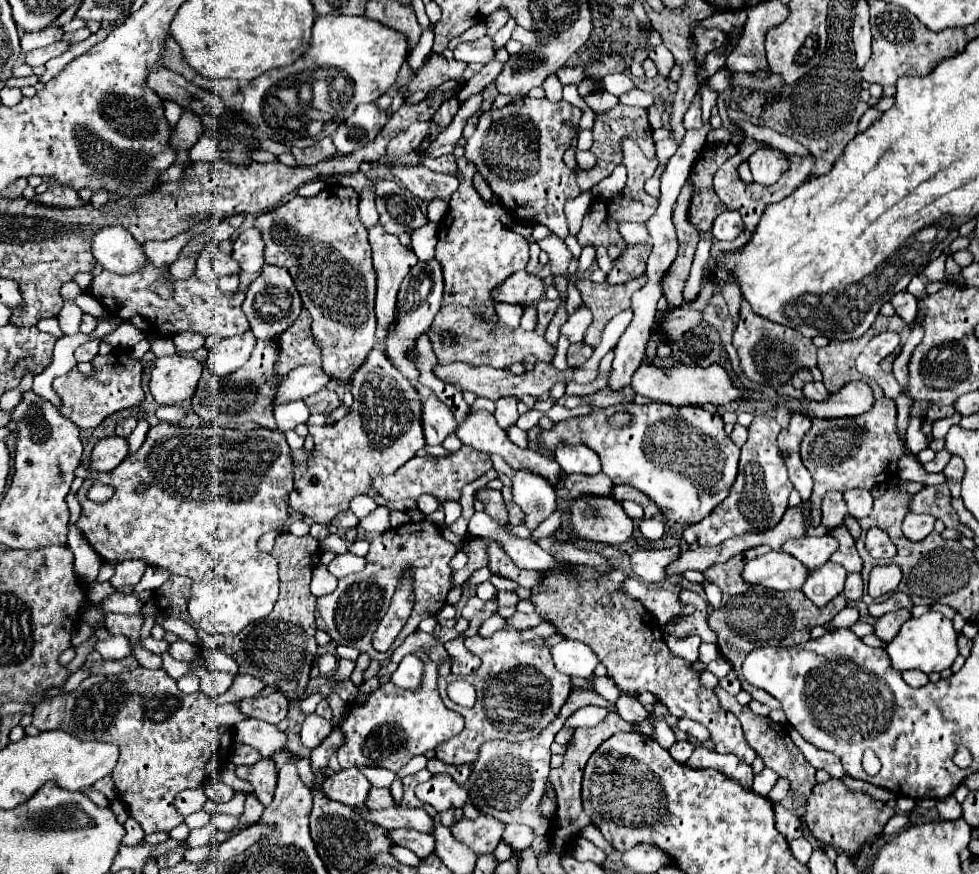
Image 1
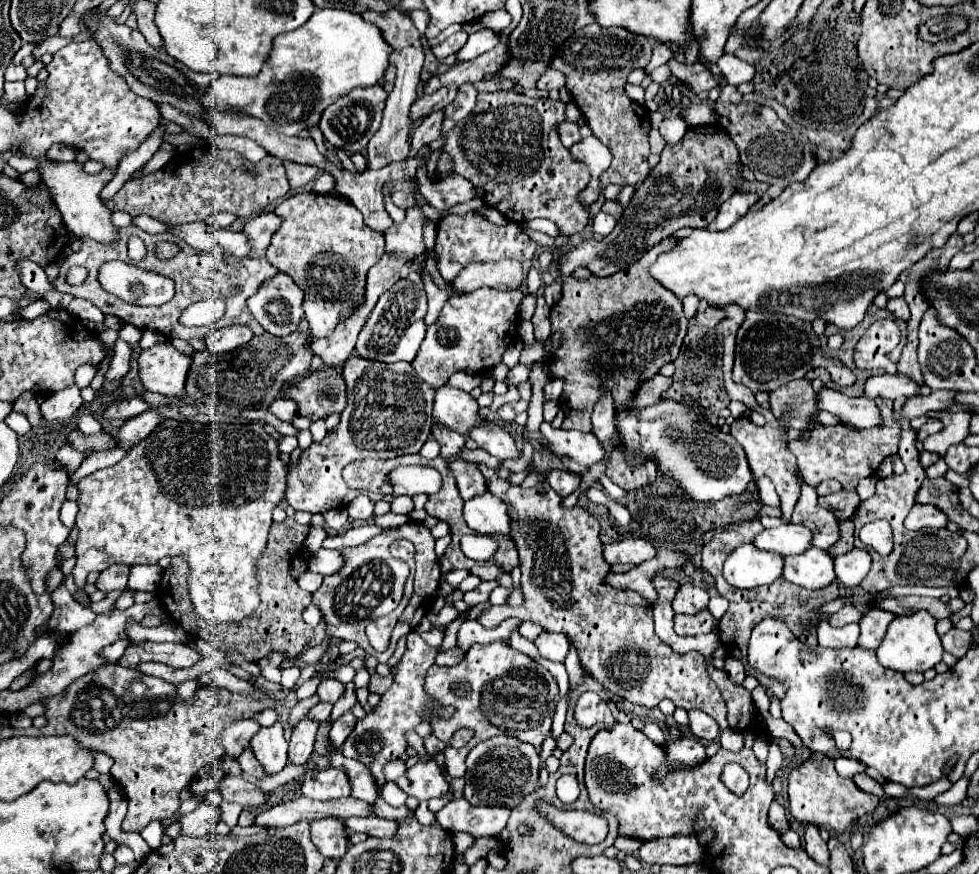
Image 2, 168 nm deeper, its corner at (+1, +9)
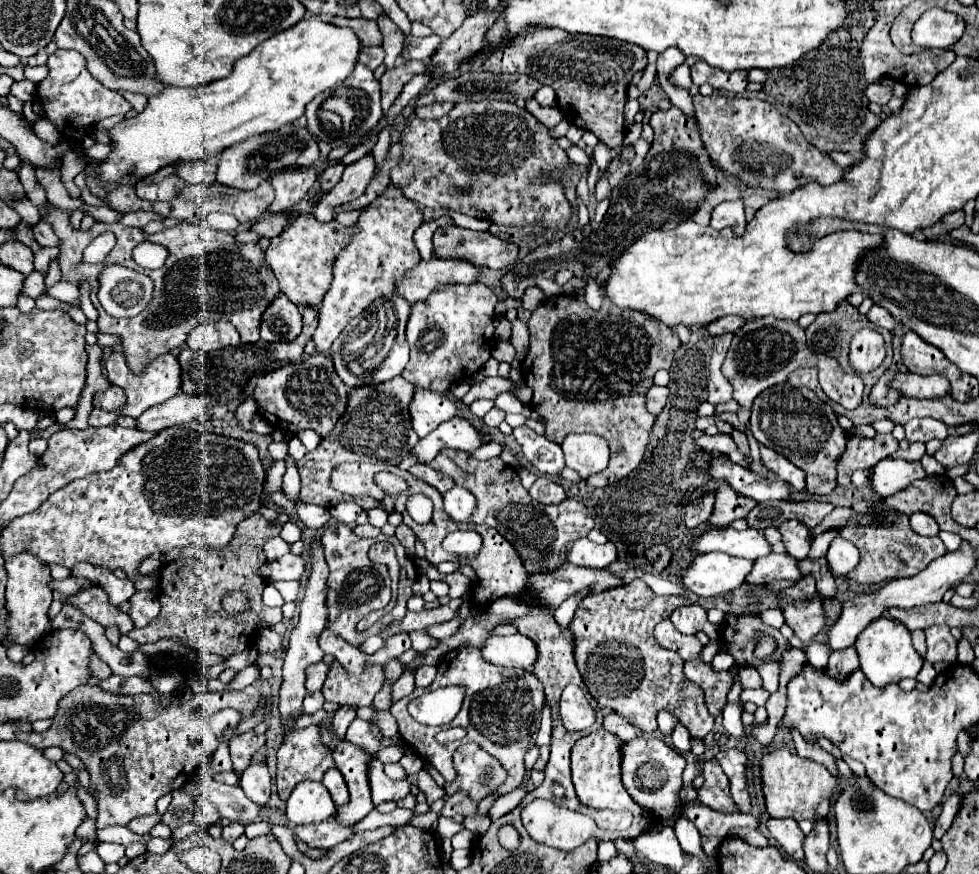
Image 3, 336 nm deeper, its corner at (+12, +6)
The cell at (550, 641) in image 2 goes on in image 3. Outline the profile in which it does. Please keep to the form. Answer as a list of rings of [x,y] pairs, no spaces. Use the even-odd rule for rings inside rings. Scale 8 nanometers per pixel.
[[[521,634],[489,636],[481,646],[481,658],[495,666],[515,666],[531,672],[533,660],[537,660],[537,648],[533,640]]]

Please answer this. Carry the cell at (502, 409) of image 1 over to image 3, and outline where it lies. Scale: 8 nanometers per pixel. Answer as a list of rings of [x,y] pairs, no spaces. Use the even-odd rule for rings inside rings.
[[[495,406],[493,410],[489,410],[489,412],[483,416],[483,422],[485,422],[487,426],[491,426],[491,428],[497,428],[497,426],[503,422],[503,418],[505,418],[505,412]]]

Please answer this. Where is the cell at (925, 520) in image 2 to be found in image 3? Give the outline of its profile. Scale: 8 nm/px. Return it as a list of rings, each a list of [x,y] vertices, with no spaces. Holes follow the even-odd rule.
[[[917,512],[917,514],[909,516],[909,524],[911,524],[911,530],[921,534],[921,536],[937,536],[939,534],[937,522],[931,516],[925,516],[925,514]]]

